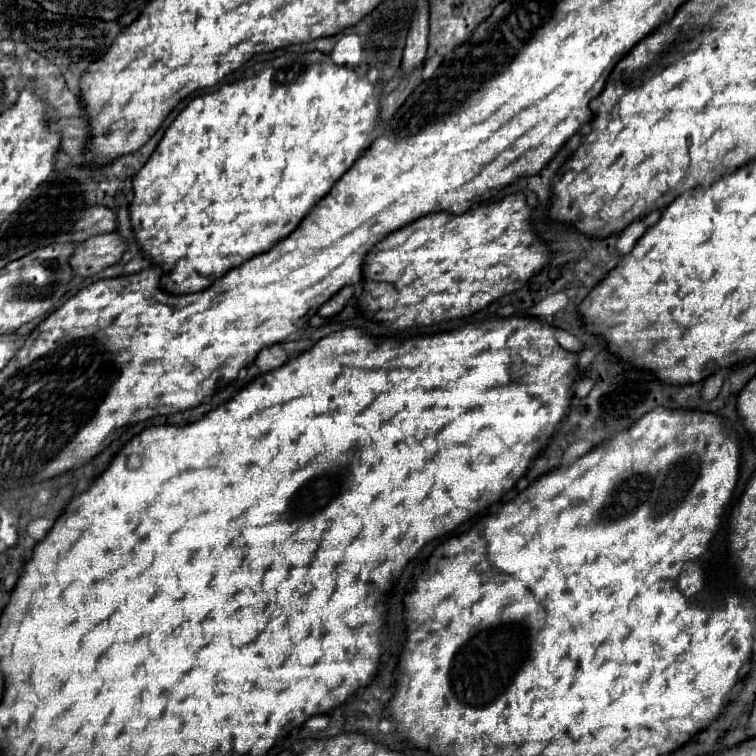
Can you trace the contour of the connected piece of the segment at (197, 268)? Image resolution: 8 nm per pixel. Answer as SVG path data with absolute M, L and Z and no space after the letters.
M306 52L306 54L284 54L270 62L260 62L246 72L242 82L222 84L218 90L196 96L168 126L164 138L148 158L148 162L136 172L132 180L134 198L130 202L130 224L134 230L134 238L144 254L154 266L162 270L160 288L168 294L190 294L200 292L210 286L212 280L224 276L230 268L250 260L256 254L266 252L270 246L286 238L302 218L314 208L314 204L330 192L330 186L346 174L346 170L358 160L358 156L370 146L370 136L378 124L378 96L374 90L378 84L370 84L366 76L360 76L362 70L350 70L346 66L336 66L328 54L322 52Z

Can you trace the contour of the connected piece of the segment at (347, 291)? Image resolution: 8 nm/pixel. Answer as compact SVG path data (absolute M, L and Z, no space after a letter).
M344 286L338 294L334 294L334 298L330 298L330 302L326 302L326 304L320 308L318 314L320 314L322 318L330 318L330 316L338 314L352 296L354 296L354 286Z

